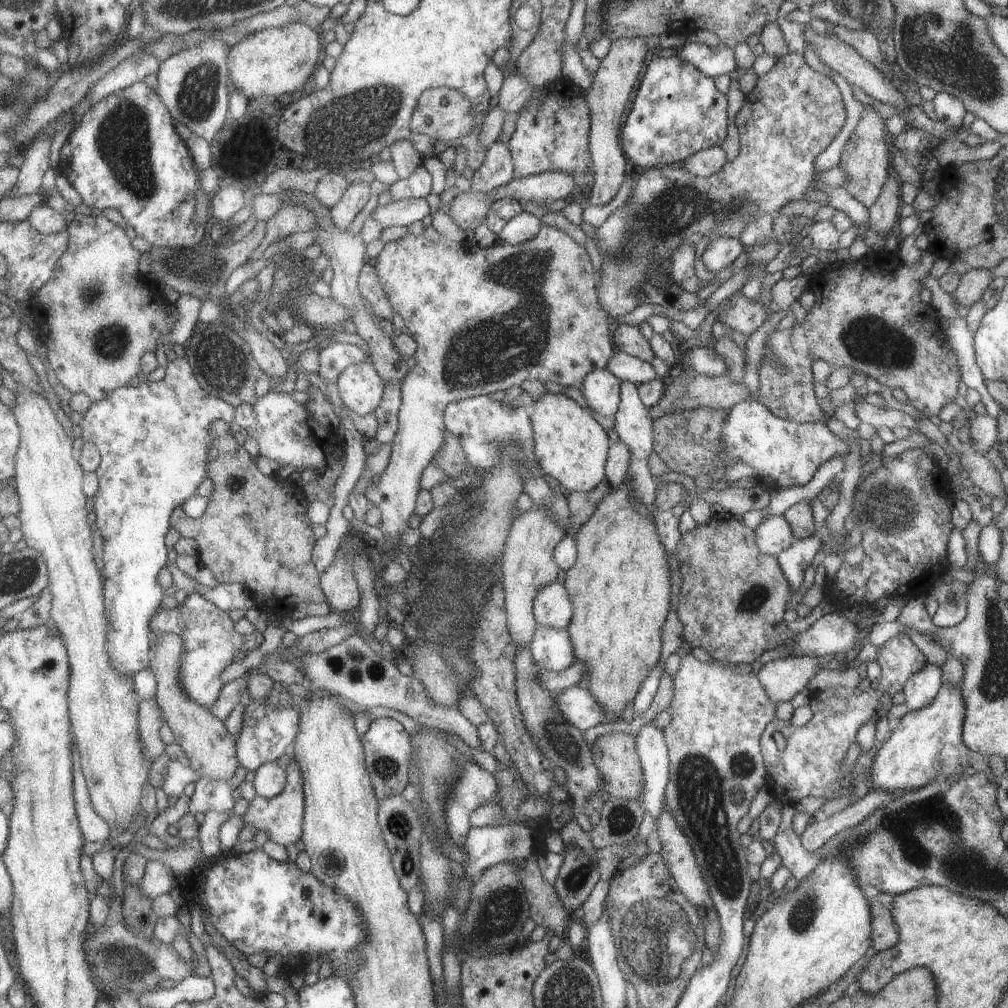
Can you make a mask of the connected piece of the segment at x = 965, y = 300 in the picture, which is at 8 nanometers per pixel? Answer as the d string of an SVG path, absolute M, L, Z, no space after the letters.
M969 269L960 276L960 281L955 291L950 294L950 298L959 307L970 306L977 299L981 298L987 284L993 280L989 269Z

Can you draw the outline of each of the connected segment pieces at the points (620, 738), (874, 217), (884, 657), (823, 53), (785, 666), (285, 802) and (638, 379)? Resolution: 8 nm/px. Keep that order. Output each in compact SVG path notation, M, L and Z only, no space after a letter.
M621 731L606 733L595 739L590 747L595 766L604 782L604 791L611 799L639 801L644 787L644 778L636 751L635 737Z
M887 173L879 196L867 208L871 225L870 230L877 234L891 230L898 217L899 204L901 204L899 184L893 176Z
M903 633L893 635L878 646L874 660L881 666L883 680L897 678L899 690L904 688L903 684L913 673L921 670L926 664L923 654Z
M808 23L802 24L805 46L813 48L815 54L819 56L819 60L828 66L830 70L835 70L850 86L857 86L861 88L866 95L871 96L873 99L882 102L883 104L890 104L891 106L898 108L899 114L903 109L908 109L910 105L905 102L905 99L902 97L902 94L896 89L893 88L893 85L890 81L885 80L885 77L879 70L877 70L869 62L865 61L859 54L850 46L839 39L835 35L819 35L815 33L811 26Z
M787 656L768 661L756 673L767 698L773 704L790 701L821 670L814 656Z
M291 758L284 767L286 781L281 792L273 798L256 796L248 802L249 807L245 815L242 815L243 825L254 826L256 832L261 830L267 833L268 840L285 846L294 843L302 836L302 816L304 809L304 796L302 791L302 776L296 758Z
M623 351L613 353L607 360L605 369L621 382L627 381L634 385L657 378L651 363L639 360Z

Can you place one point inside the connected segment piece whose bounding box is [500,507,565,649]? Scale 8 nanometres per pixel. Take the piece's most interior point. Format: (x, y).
(526, 562)

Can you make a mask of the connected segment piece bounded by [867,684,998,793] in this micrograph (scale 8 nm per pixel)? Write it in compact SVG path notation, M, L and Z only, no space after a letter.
M942 684L928 705L916 711L907 711L899 719L898 727L890 730L890 736L880 744L874 754L868 774L867 783L871 784L869 790L886 793L917 790L930 780L957 774L967 766L983 773L992 785L998 784L998 778L987 765L988 757L970 751L961 740L964 711L962 702L958 684L952 687Z

